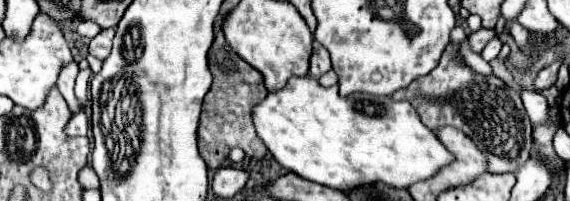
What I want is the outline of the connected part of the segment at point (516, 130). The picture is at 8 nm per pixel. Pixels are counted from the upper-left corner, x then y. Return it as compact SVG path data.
M449 44L439 66L423 78L417 78L407 88L393 94L395 100L409 100L421 116L421 122L433 132L443 126L455 126L467 134L489 158L489 172L515 172L519 164L527 162L533 148L531 122L523 108L517 90L507 88L497 76L479 76L467 66L451 60L455 46Z

